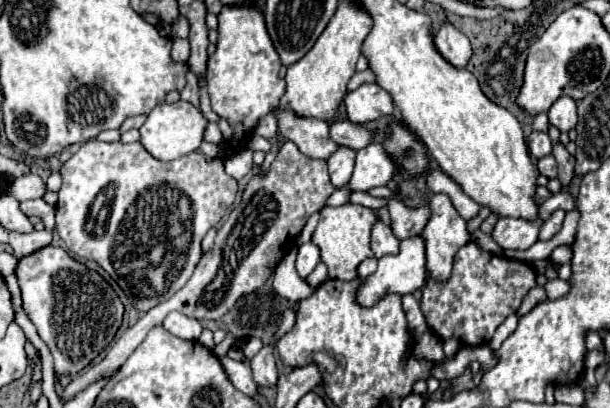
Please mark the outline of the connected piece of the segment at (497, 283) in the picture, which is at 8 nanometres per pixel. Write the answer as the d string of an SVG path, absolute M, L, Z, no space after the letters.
M470 240L456 252L454 268L446 282L426 278L420 306L428 326L442 340L460 338L462 344L486 344L504 318L516 312L524 294L534 286L536 274L532 266L526 262L508 260L506 256L490 254Z

